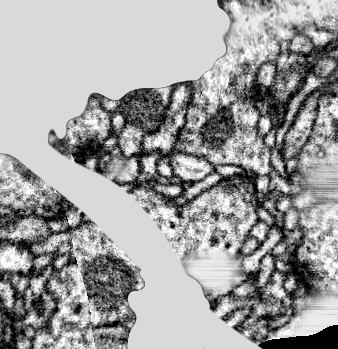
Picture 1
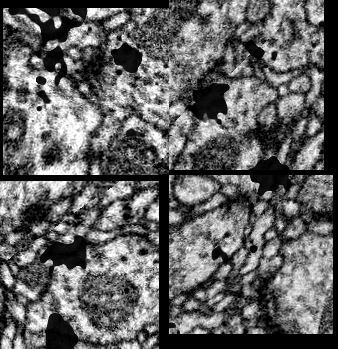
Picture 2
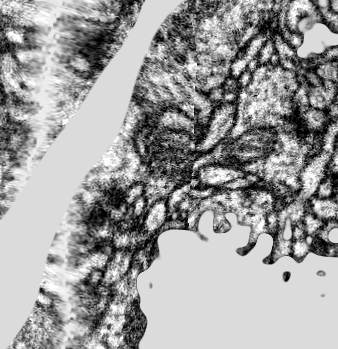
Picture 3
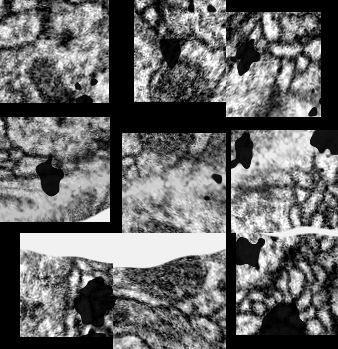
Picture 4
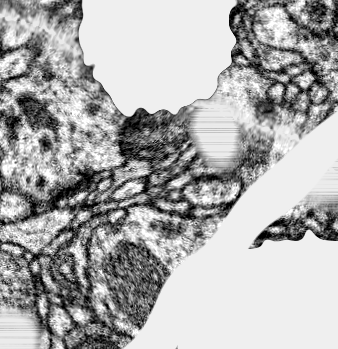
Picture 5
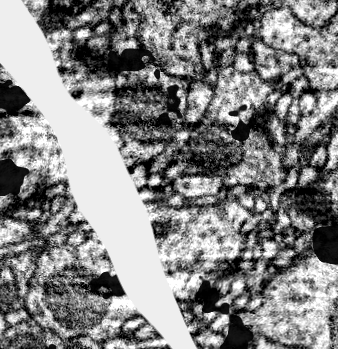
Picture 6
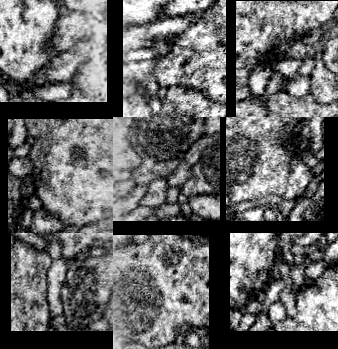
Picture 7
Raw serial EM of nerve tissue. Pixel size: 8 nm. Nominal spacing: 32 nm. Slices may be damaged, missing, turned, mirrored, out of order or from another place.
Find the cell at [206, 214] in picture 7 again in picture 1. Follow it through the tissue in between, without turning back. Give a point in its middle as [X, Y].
[186, 167]

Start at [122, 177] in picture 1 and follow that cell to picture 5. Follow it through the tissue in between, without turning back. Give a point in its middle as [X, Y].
[131, 190]

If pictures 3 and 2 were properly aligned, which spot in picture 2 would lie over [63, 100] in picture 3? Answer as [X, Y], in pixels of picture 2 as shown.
[67, 120]

